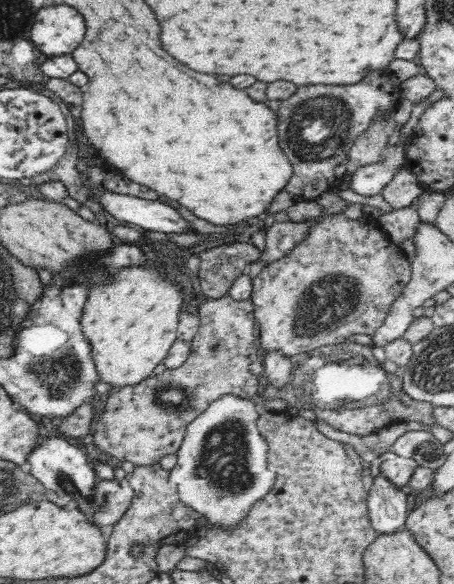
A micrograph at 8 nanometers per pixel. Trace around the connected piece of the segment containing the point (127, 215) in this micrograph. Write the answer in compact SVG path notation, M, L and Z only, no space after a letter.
M105 190L99 197L105 212L125 225L139 225L161 233L189 233L189 221L177 209L165 205L162 199L147 201L129 195L118 195Z

